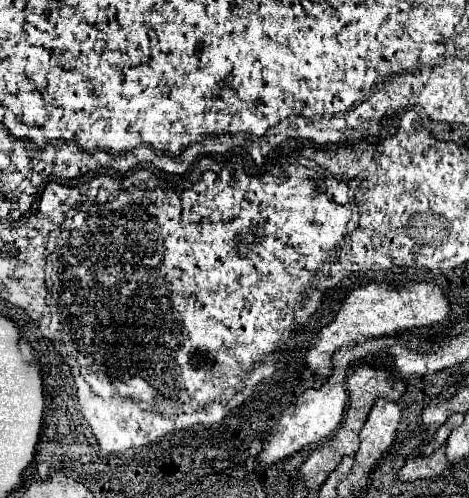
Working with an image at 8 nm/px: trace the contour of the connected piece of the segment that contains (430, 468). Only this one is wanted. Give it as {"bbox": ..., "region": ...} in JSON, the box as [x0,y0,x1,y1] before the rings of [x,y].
{"bbox":[399,444,449,482],"region":[[[445,444],[437,448],[431,456],[417,456],[407,460],[407,464],[401,468],[399,476],[405,482],[413,482],[417,478],[431,478],[441,474],[449,466],[447,456],[445,456]]]}

